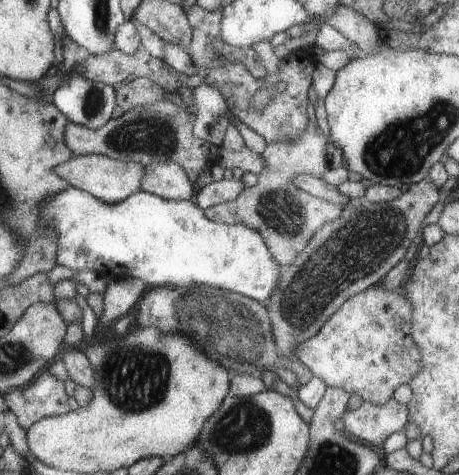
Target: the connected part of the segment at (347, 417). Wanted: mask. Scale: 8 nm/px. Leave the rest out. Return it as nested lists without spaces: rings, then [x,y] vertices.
[[[394,399],[384,405],[362,401],[362,405],[354,411],[346,409],[340,421],[344,425],[344,433],[356,443],[380,449],[388,435],[404,431],[404,425],[408,423],[408,409]]]

